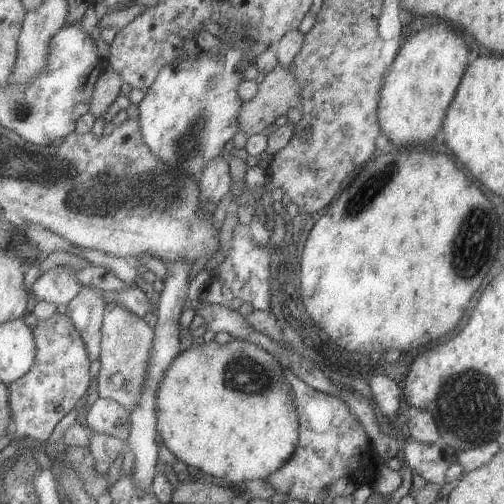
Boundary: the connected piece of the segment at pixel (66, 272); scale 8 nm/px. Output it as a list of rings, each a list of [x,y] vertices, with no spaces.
[[[66,265],[50,269],[40,276],[30,290],[35,303],[45,302],[61,306],[61,304],[69,305],[74,301],[83,288],[75,278],[76,270],[76,267]]]

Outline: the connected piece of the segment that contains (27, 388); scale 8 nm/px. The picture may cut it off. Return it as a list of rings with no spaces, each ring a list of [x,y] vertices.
[[[67,312],[56,313],[50,320],[39,322],[33,330],[38,347],[36,364],[26,376],[10,385],[10,400],[15,424],[13,430],[19,437],[36,439],[41,444],[45,444],[46,440],[49,440],[49,436],[53,434],[53,430],[57,428],[57,424],[73,408],[76,408],[79,400],[87,394],[87,388],[91,384],[91,376],[89,376],[91,360],[86,344]]]

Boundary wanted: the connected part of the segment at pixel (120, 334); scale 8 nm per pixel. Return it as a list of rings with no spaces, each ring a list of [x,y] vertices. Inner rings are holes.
[[[109,304],[106,306],[103,331],[99,396],[122,403],[131,411],[137,407],[143,391],[153,349],[154,328],[147,324],[147,318],[138,316],[119,304]]]

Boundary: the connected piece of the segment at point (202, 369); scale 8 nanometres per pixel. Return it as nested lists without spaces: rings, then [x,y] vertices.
[[[252,341],[195,343],[171,364],[158,391],[158,432],[163,444],[185,465],[233,485],[266,480],[283,469],[298,450],[298,403],[286,370],[273,354]]]

